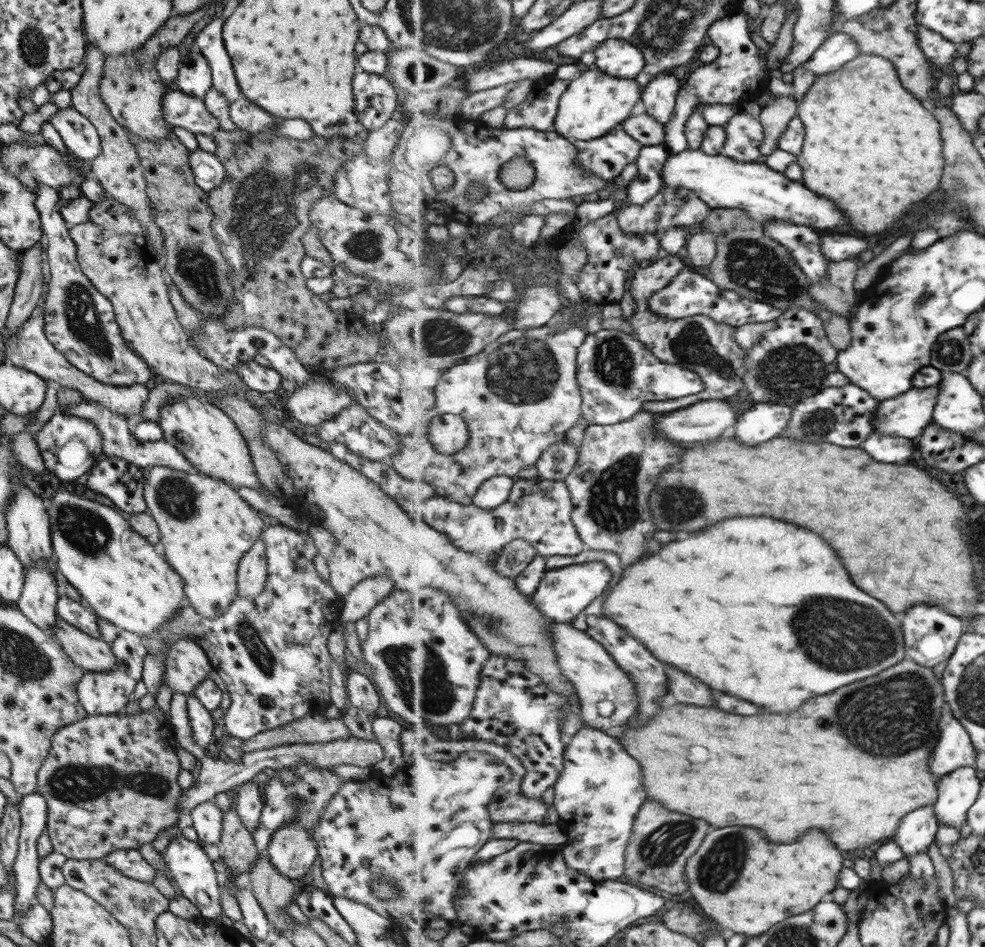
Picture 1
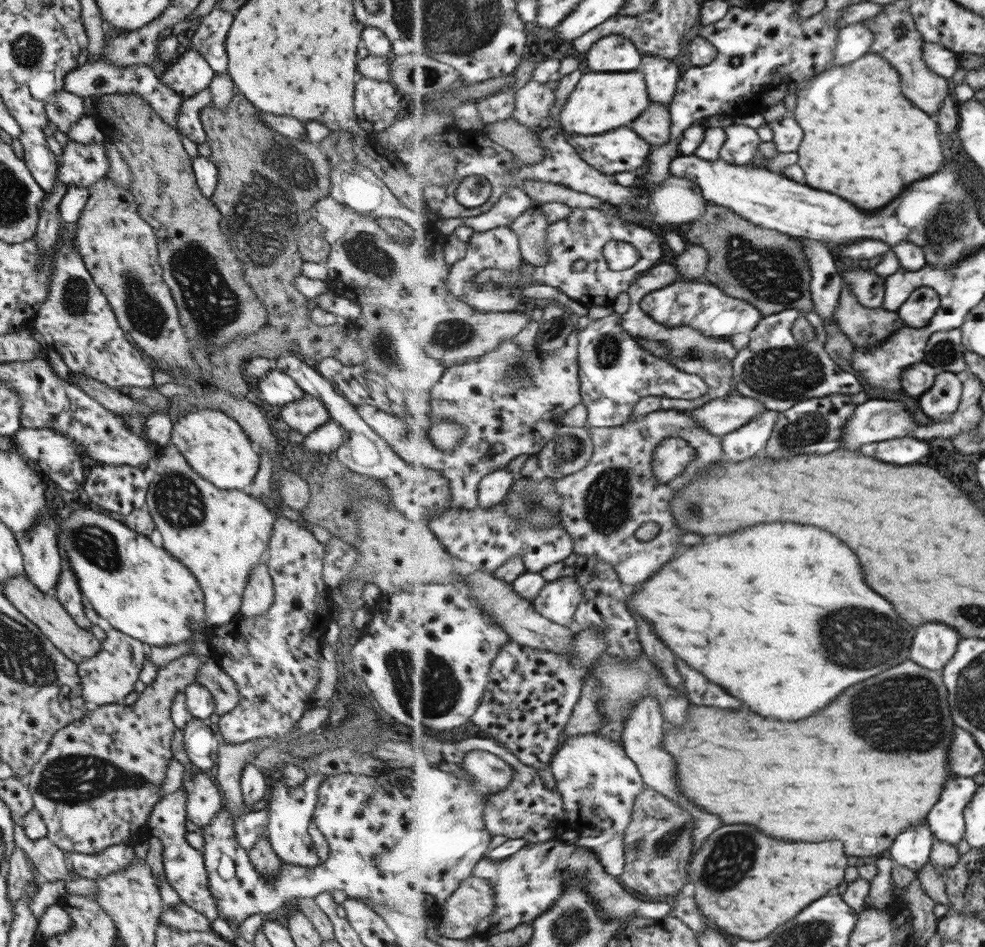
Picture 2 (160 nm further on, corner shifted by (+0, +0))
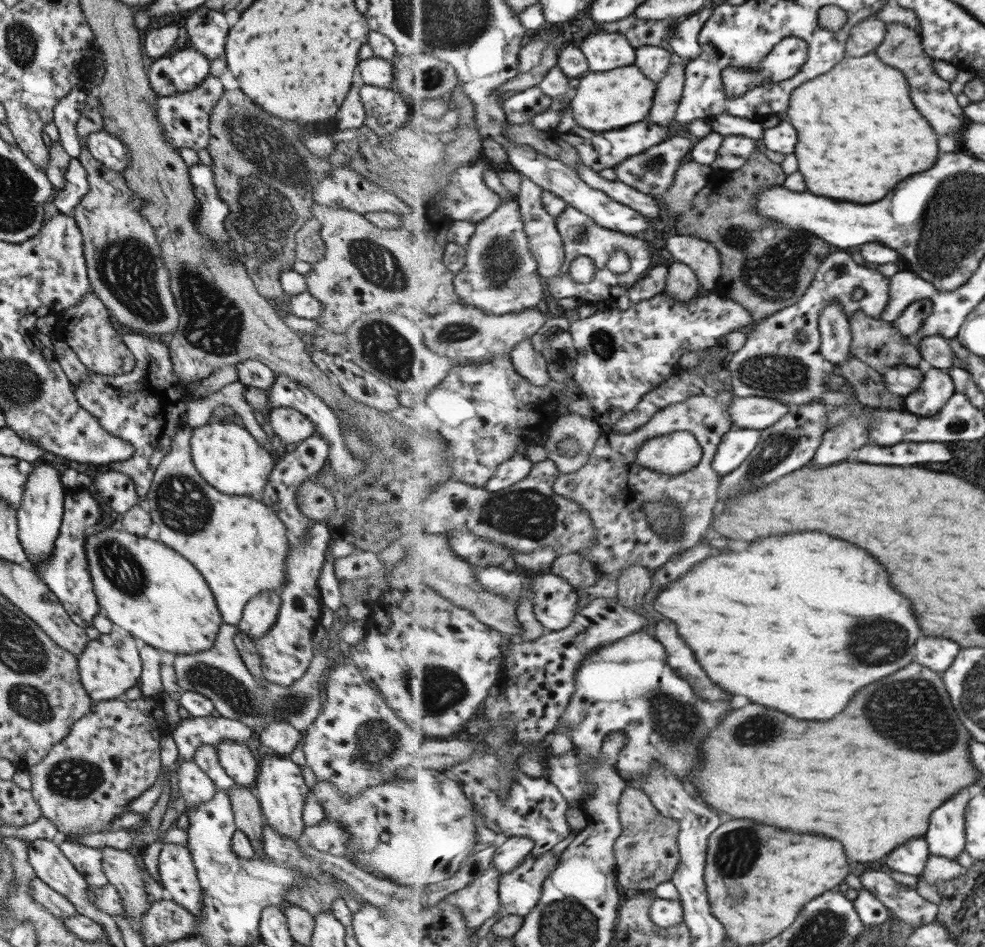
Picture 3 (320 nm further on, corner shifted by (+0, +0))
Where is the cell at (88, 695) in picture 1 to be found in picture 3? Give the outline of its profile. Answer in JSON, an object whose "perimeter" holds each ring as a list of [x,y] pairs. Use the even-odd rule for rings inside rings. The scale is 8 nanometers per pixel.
{"perimeter":[[[116,627],[107,634],[87,641],[76,660],[80,683],[91,700],[97,702],[123,698],[125,690],[135,686],[141,674],[136,641],[129,633]]]}

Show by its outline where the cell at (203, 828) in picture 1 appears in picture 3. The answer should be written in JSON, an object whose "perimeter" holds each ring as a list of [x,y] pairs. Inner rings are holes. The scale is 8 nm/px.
{"perimeter":[[[176,760],[173,764],[175,766],[174,773],[178,791],[185,804],[185,812],[213,798],[213,794],[217,792],[216,786],[192,760]]]}

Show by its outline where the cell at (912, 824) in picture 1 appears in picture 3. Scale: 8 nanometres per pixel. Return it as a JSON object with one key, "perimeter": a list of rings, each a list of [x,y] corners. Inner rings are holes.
{"perimeter":[[[913,838],[913,842],[902,844],[884,861],[892,870],[919,877],[924,873],[930,856],[927,839]]]}

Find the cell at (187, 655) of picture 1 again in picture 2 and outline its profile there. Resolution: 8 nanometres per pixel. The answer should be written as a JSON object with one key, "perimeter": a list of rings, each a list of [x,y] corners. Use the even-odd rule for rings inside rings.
{"perimeter":[[[189,652],[185,656],[178,657],[171,660],[168,664],[157,670],[157,676],[150,684],[145,685],[142,692],[138,693],[138,697],[132,705],[123,705],[121,702],[109,703],[106,705],[96,706],[94,708],[87,708],[87,712],[78,718],[76,721],[69,723],[67,726],[61,727],[57,732],[48,740],[45,752],[35,761],[31,767],[24,782],[30,794],[32,807],[39,813],[41,820],[46,826],[46,837],[59,849],[65,852],[76,852],[79,854],[95,854],[103,850],[106,846],[113,846],[116,844],[138,844],[150,838],[149,828],[146,826],[146,820],[155,803],[163,797],[158,792],[158,786],[161,784],[165,776],[165,769],[169,759],[171,758],[171,751],[169,749],[169,742],[174,732],[174,724],[170,717],[170,704],[171,699],[175,696],[176,691],[183,691],[187,685],[194,682],[194,674],[199,670],[199,666],[207,660],[208,656],[197,657],[191,655]]]}

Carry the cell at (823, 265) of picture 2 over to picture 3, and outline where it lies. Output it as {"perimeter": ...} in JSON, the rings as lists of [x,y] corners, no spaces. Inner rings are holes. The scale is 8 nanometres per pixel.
{"perimeter":[[[832,301],[821,311],[820,332],[820,353],[825,360],[838,366],[847,362],[852,354],[852,326],[837,301]]]}

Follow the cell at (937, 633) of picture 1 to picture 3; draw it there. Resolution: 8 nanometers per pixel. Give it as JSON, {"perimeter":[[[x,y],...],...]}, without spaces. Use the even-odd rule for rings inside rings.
{"perimeter":[[[923,634],[916,644],[915,661],[944,674],[952,668],[962,648],[958,642],[953,642],[953,640]]]}

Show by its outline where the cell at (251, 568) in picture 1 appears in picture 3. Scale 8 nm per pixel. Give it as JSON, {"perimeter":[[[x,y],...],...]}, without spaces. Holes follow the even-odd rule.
{"perimeter":[[[273,591],[249,599],[237,624],[240,632],[251,639],[259,638],[274,625],[279,607],[280,598]]]}

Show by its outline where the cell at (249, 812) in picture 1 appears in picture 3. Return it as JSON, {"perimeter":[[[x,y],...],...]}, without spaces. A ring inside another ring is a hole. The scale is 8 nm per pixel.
{"perimeter":[[[222,740],[213,745],[217,760],[225,774],[235,785],[252,788],[257,772],[257,762],[249,749],[237,741]]]}

